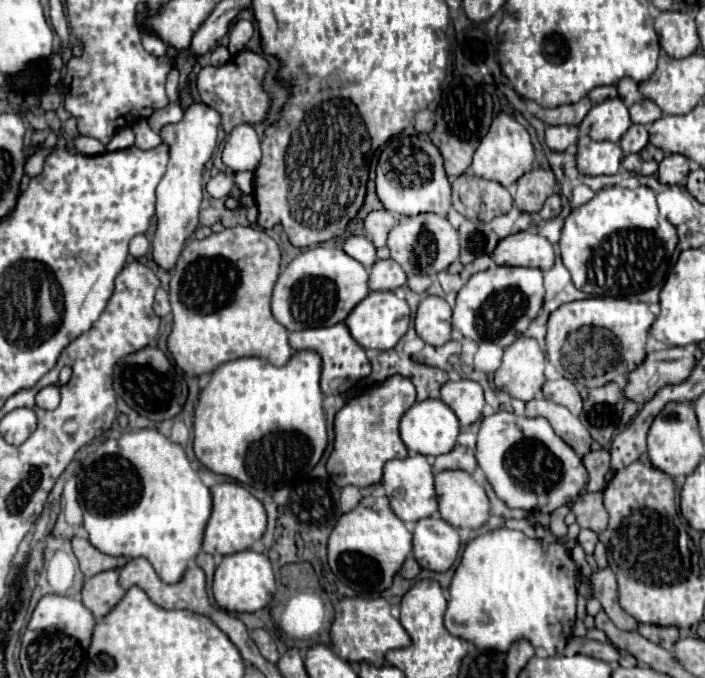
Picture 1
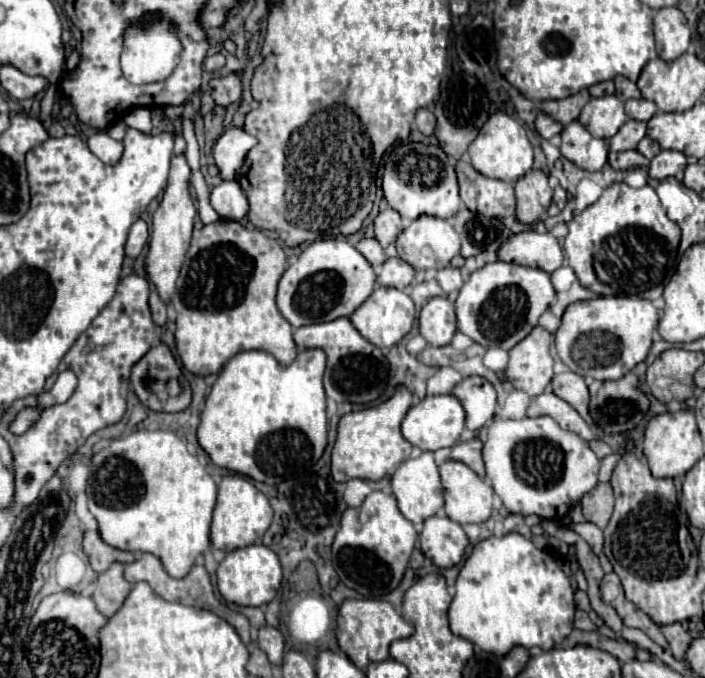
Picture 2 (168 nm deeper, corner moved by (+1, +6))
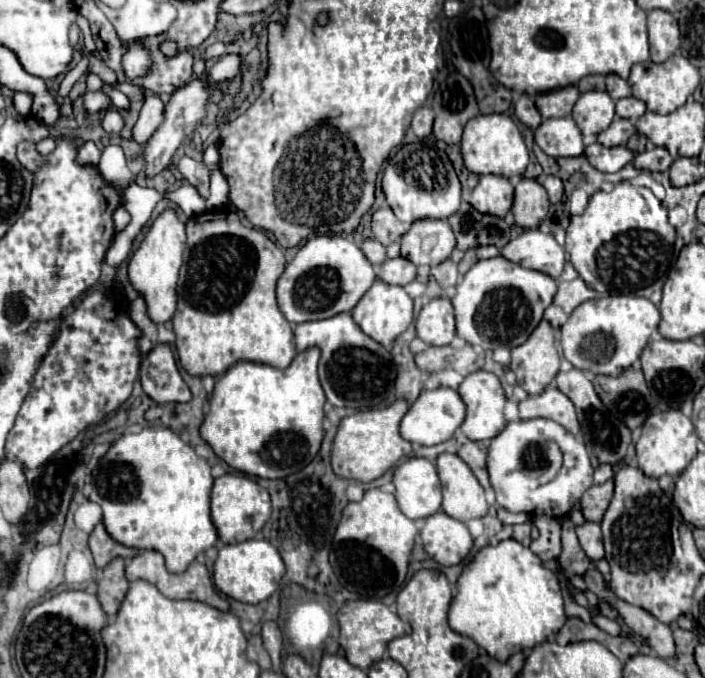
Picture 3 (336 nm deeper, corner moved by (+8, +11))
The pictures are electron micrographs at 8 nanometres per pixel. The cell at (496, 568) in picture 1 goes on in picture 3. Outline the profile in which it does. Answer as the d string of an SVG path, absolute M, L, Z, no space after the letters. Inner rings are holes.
M507 539L493 545L483 547L471 563L465 565L459 581L457 595L451 601L449 609L449 625L457 633L473 639L479 647L483 647L497 661L507 661L513 653L519 653L527 647L535 647L543 641L553 641L557 631L565 625L565 609L563 609L563 593L559 581L553 571L545 569L541 559L519 541Z

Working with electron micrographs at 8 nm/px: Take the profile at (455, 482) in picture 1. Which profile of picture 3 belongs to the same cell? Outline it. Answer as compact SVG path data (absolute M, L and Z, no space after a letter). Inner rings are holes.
M453 453L437 457L437 473L443 485L443 511L457 521L471 521L487 515L485 491L469 465Z

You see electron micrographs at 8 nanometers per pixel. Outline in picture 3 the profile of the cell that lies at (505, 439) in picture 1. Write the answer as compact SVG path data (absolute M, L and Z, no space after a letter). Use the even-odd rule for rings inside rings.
M551 419L507 423L503 433L489 441L487 469L497 503L511 513L527 513L531 517L565 517L593 485L593 467L585 445Z

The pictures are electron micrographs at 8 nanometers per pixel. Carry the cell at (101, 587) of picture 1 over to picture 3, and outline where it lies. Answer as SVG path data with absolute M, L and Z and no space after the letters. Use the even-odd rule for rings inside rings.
M115 557L105 569L103 577L99 581L99 603L103 605L103 611L109 615L109 619L115 619L115 613L119 611L119 605L123 603L123 597L127 595L129 583L125 579L125 559Z

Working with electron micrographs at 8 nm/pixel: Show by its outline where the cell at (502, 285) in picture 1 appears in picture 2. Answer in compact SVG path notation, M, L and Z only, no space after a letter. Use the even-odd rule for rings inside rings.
M496 260L472 272L460 288L460 296L454 304L458 330L468 334L474 342L482 344L484 348L510 350L514 344L518 344L530 334L540 314L548 310L552 300L554 288L548 272Z

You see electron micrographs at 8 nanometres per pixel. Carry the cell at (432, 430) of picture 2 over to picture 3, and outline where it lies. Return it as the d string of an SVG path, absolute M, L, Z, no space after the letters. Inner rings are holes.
M439 387L433 391L421 391L419 399L409 407L407 415L401 421L401 437L419 445L437 445L449 441L455 429L463 423L463 419L465 419L465 405L455 389Z

